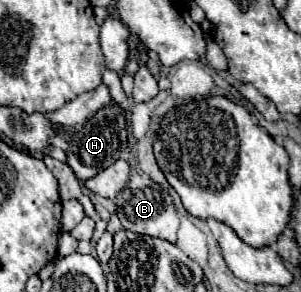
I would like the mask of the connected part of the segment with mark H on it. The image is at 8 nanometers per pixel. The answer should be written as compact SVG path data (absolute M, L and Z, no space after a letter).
M113 101L111 105L99 109L91 119L87 119L87 123L71 131L67 147L67 165L73 169L77 179L81 181L91 179L105 167L113 165L117 159L121 159L123 151L127 149L127 135L129 135L129 125L125 119L125 111Z

